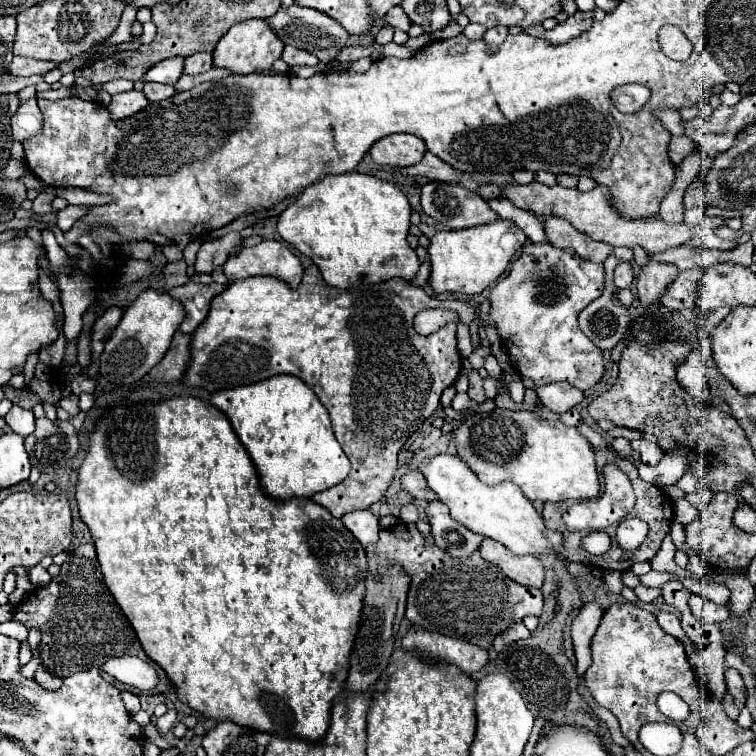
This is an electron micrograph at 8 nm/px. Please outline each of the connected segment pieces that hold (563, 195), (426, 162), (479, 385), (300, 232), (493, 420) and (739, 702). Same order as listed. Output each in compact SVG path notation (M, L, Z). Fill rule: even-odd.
M531 181L529 185L507 185L503 189L503 197L507 197L515 207L527 209L535 215L553 215L569 221L577 231L593 237L595 241L609 243L613 247L641 247L647 253L661 253L671 247L679 247L685 241L691 239L691 229L685 223L679 225L667 225L661 217L649 217L649 219L625 219L621 217L607 199L609 191L605 187L595 187L587 193L581 193L577 189L565 189L559 185L543 185L539 181Z
M429 151L423 155L423 159L417 165L399 169L399 173L401 175L423 175L433 181L449 181L449 183L459 179L459 171L455 171L451 165L447 165L445 161L441 161L439 157L435 157Z
M463 359L463 373L469 377L469 391L467 391L469 399L473 403L483 403L487 399L485 393L483 393L483 379L479 377L479 373L475 369L471 369L467 359Z
M365 173L327 175L309 185L277 221L283 241L309 257L331 287L349 289L357 285L383 283L393 277L409 279L419 269L415 251L407 245L411 205L389 181Z
M495 409L491 413L473 413L453 435L457 455L487 485L513 481L527 499L567 501L593 499L599 495L599 475L589 441L561 421L541 419L533 411Z
M727 669L727 671L725 671L725 681L727 681L729 693L731 693L733 699L735 699L735 707L741 711L743 705L745 705L745 699L747 699L747 689L745 689L745 683L743 683L739 671Z

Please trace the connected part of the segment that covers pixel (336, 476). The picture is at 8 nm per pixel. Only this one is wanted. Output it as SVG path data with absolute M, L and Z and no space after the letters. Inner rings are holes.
M275 375L253 385L219 391L211 403L229 417L235 435L259 473L263 489L273 499L313 497L349 475L351 463L333 435L327 409L301 379Z

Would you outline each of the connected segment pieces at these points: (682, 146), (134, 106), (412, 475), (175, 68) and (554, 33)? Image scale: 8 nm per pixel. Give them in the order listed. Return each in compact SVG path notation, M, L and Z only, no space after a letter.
M681 135L681 137L671 137L669 157L671 157L671 161L673 161L675 165L679 165L689 153L693 153L693 149L695 149L695 143L693 143L689 137L685 137L685 135Z
M127 91L127 93L117 93L113 95L111 103L107 105L107 111L111 115L111 119L115 121L125 121L127 117L133 117L135 113L139 113L141 109L147 107L147 99L143 93L139 91Z
M409 471L407 475L403 475L401 485L407 493L411 493L415 499L423 499L423 501L435 501L435 493L429 489L425 477L421 471Z
M171 57L171 59L165 59L161 61L159 65L153 65L143 81L153 81L153 83L165 83L165 85L175 85L181 77L181 71L183 71L183 59L181 57Z
M594 10L577 11L577 13L575 13L573 17L569 17L565 23L561 23L561 25L557 25L555 29L547 31L543 39L545 39L547 43L551 43L551 45L563 45L563 43L579 37L581 33L589 31L589 27L591 27L594 19L593 12Z

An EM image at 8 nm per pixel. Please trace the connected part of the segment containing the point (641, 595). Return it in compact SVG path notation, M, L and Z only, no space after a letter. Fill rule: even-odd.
M637 585L633 591L635 591L639 601L655 601L659 597L659 589L651 589L651 587L645 587L645 585Z

